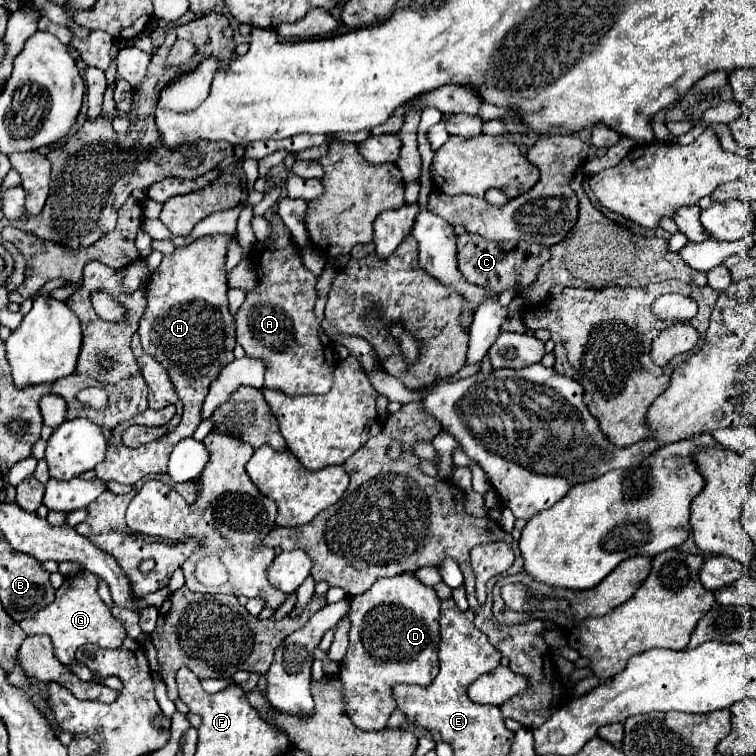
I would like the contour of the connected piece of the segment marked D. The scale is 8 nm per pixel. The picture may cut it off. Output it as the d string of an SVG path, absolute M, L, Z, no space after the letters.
M403 573L397 577L377 579L373 587L361 595L353 597L349 649L341 661L341 683L345 699L345 715L363 731L385 729L387 719L396 709L392 695L393 685L397 683L417 683L429 685L439 673L437 647L439 647L439 597L433 587L423 585L413 575Z

